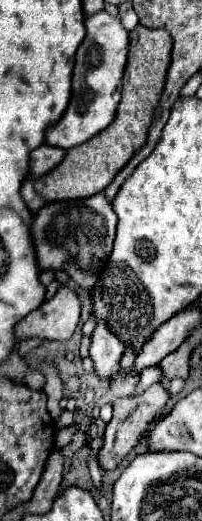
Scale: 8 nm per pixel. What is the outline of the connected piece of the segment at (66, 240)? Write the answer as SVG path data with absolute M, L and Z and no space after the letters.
M97 193L77 201L57 201L45 205L33 217L33 243L41 269L65 269L71 279L89 291L97 283L97 277L107 263L113 239L115 239L117 217L111 201L105 193Z

